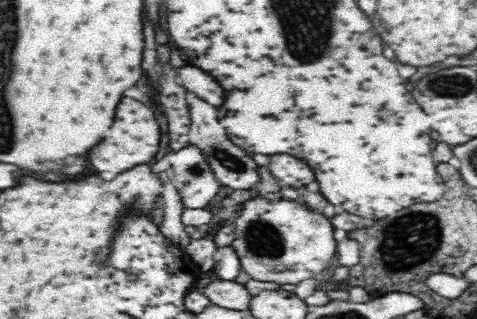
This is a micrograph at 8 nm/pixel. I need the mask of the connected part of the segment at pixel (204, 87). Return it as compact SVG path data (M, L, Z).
M186 63L177 69L177 79L179 85L193 91L203 101L218 107L223 105L223 101L225 101L223 87L209 72Z

